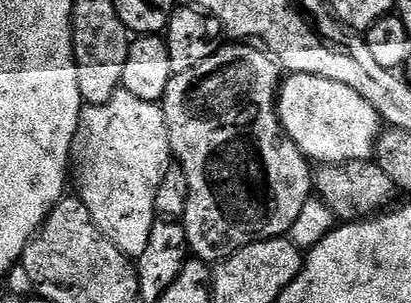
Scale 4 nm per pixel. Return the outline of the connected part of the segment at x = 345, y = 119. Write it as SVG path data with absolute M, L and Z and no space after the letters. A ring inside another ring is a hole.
M289 74L277 96L281 126L305 157L317 164L368 162L374 157L383 123L379 112L345 84L310 74Z

